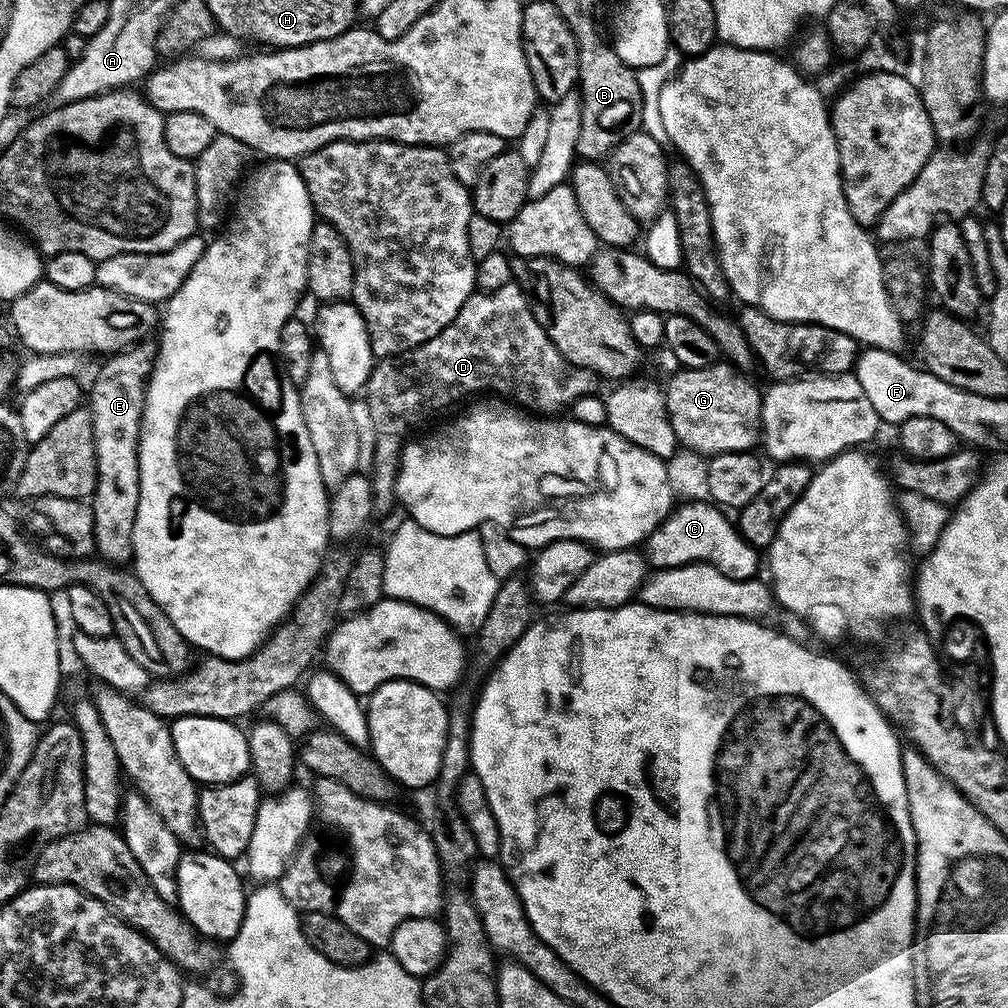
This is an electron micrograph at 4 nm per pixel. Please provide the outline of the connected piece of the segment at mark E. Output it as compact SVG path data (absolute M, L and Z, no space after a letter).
M151 339L142 340L131 348L109 355L108 360L96 372L96 381L92 384L92 393L87 393L86 402L92 414L94 426L94 458L98 466L98 478L90 497L90 507L94 514L94 538L99 559L117 566L124 566L132 560L132 539L134 522L140 497L140 423L144 413L144 391L148 388L148 379L156 365L157 345Z

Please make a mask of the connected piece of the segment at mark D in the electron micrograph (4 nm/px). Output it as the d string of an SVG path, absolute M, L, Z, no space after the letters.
M513 282L502 286L493 292L475 291L472 297L462 306L462 310L458 310L458 314L454 318L454 322L450 322L450 326L446 326L438 334L434 334L434 338L430 338L426 342L422 342L417 348L411 348L405 352L399 352L397 356L385 356L373 367L370 378L366 385L366 401L372 411L372 419L378 422L379 427L384 427L384 432L388 436L400 436L407 430L411 424L420 424L427 416L432 416L435 412L440 412L443 408L448 408L451 404L456 404L459 400L464 400L467 396L472 396L475 392L488 392L484 394L495 394L500 398L507 398L509 401L515 402L521 409L531 410L536 414L552 414L555 408L567 409L571 406L579 396L590 396L597 391L596 383L598 377L595 372L580 368L576 364L572 364L566 358L562 358L562 354L554 346L554 342L550 342L550 338L546 334L546 330L536 320L536 316L532 313L532 308L528 304L528 297L525 296L523 288L519 283Z

